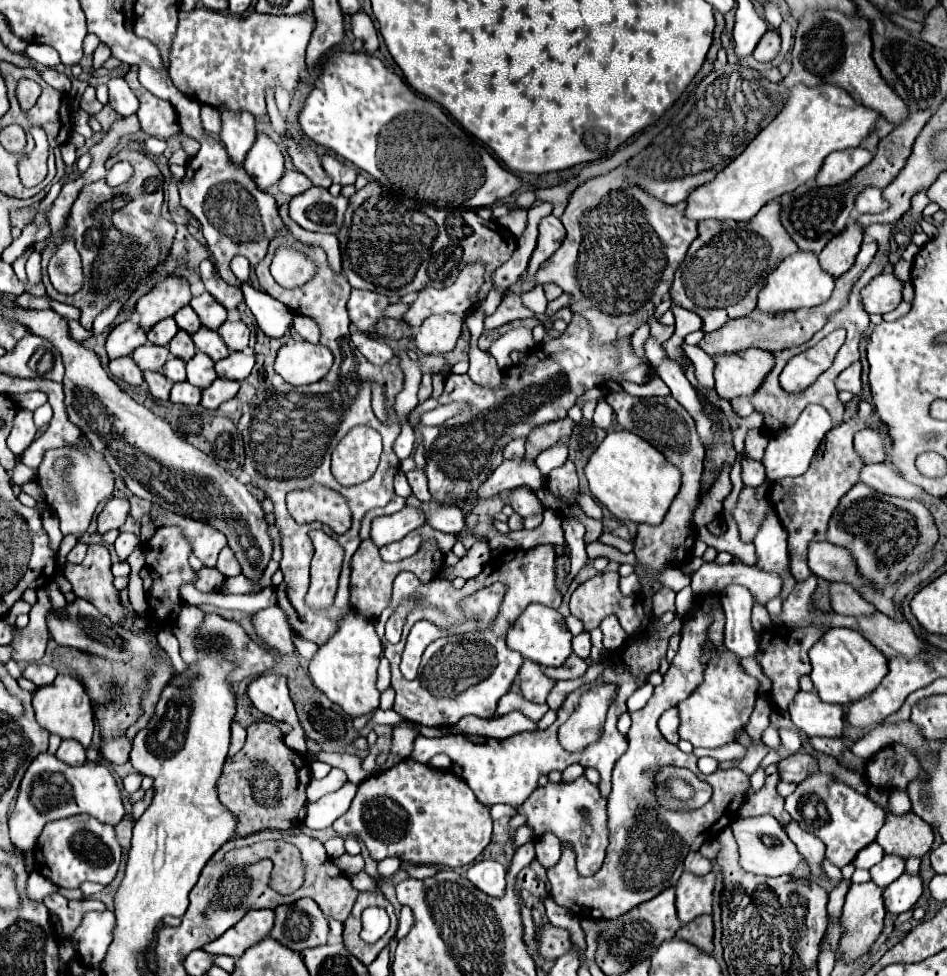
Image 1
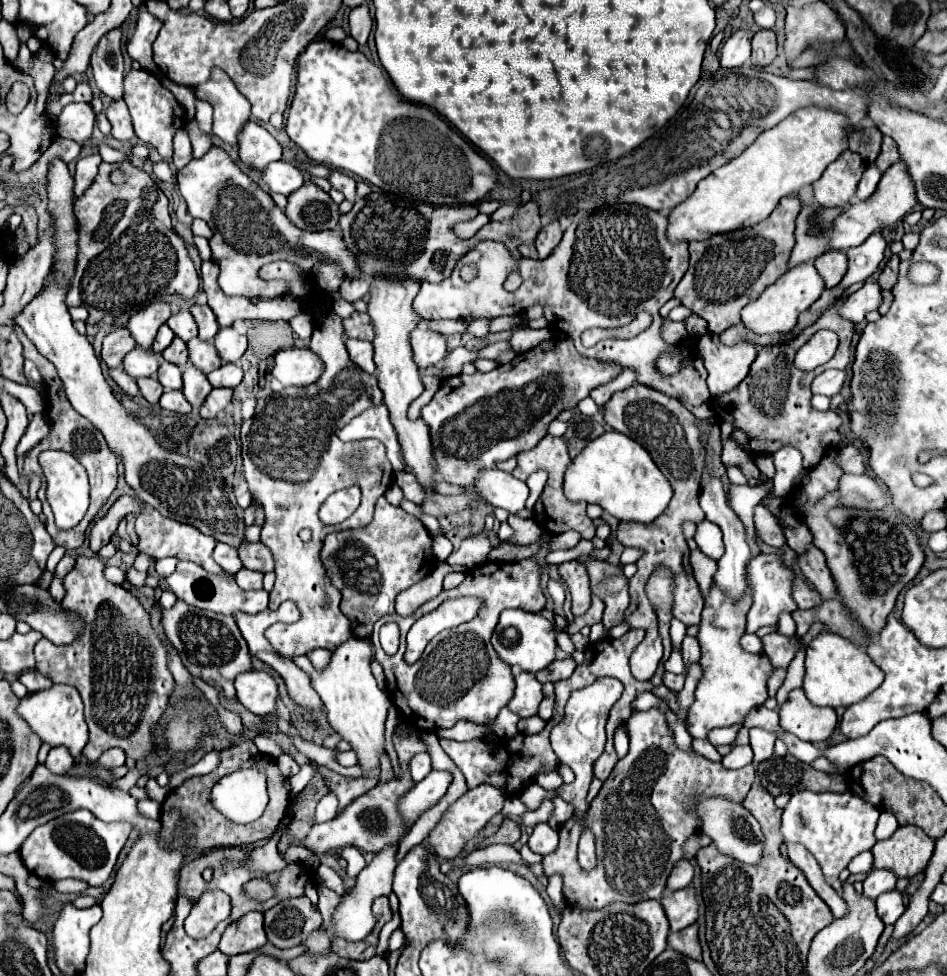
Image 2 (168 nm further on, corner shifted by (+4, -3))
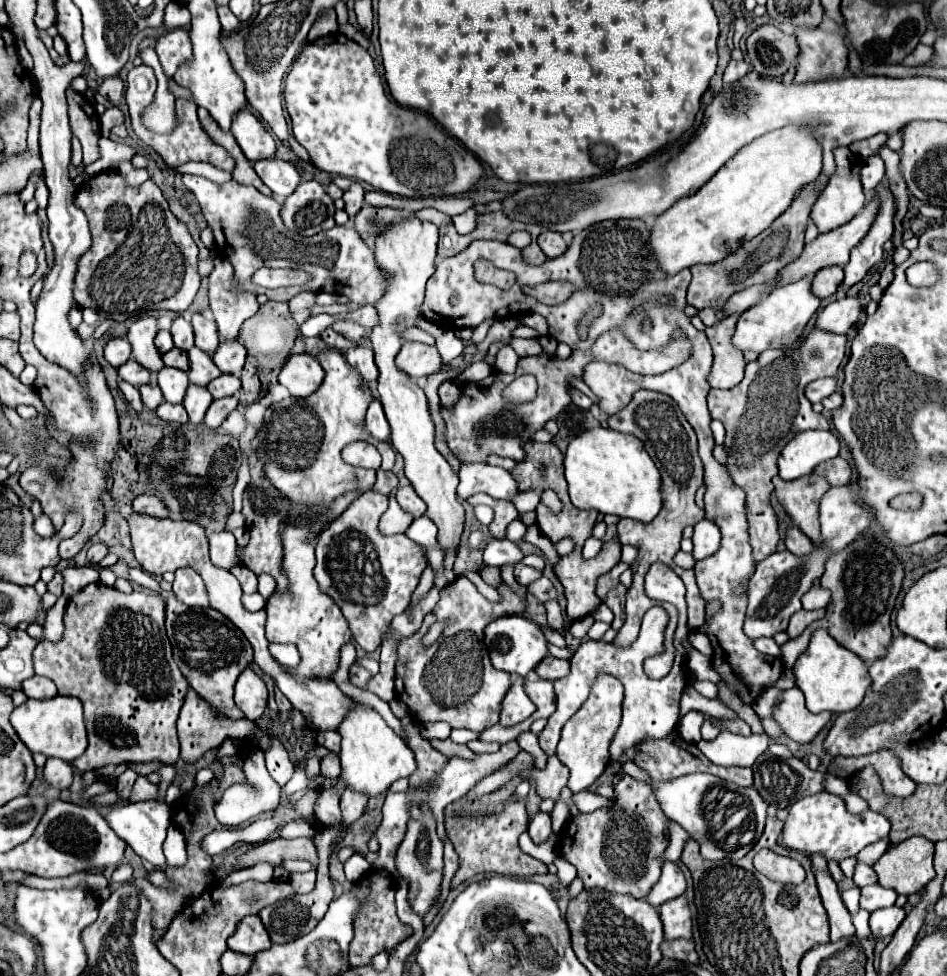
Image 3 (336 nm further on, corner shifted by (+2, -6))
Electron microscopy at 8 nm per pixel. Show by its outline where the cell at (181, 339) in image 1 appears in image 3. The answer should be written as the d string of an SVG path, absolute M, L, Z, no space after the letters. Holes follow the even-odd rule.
M170 349L168 353L162 355L162 361L164 365L170 365L170 367L176 367L176 369L182 369L182 371L188 371L188 355L186 351L182 349Z

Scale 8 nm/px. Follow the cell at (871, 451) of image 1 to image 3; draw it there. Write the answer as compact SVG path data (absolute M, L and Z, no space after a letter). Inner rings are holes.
M834 457L834 459L828 459L824 463L820 463L816 469L814 469L818 475L826 477L830 481L830 485L848 485L852 481L852 467L850 463L844 459L844 457Z

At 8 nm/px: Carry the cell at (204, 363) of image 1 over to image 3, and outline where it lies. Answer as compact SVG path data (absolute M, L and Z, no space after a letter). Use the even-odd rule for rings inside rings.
M190 383L190 385L188 385L188 391L186 391L186 397L184 397L184 407L186 407L186 411L188 411L190 421L192 421L192 423L202 423L204 413L206 413L206 409L210 407L212 401L214 401L214 399L212 399L210 391L206 391L206 387Z

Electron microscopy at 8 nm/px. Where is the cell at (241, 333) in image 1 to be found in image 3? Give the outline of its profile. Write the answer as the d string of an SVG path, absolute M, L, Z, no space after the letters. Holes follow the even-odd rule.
M224 341L214 351L212 359L222 373L240 375L242 367L244 367L244 359L246 359L246 347L238 341Z

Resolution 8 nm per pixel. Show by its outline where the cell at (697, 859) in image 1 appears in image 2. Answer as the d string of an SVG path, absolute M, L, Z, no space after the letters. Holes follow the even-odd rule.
M678 860L678 862L676 862L676 868L674 868L674 870L670 872L670 876L668 876L666 888L668 888L670 892L680 890L680 888L686 888L686 886L692 882L692 878L694 878L694 868L692 868L692 864L690 864L688 860Z

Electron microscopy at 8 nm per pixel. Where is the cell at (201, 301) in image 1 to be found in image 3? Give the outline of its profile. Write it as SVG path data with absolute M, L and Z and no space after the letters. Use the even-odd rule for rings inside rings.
M196 313L192 315L192 327L196 335L196 347L202 351L208 351L210 355L218 347L218 333L216 333L216 323L212 319L206 319L204 315Z

